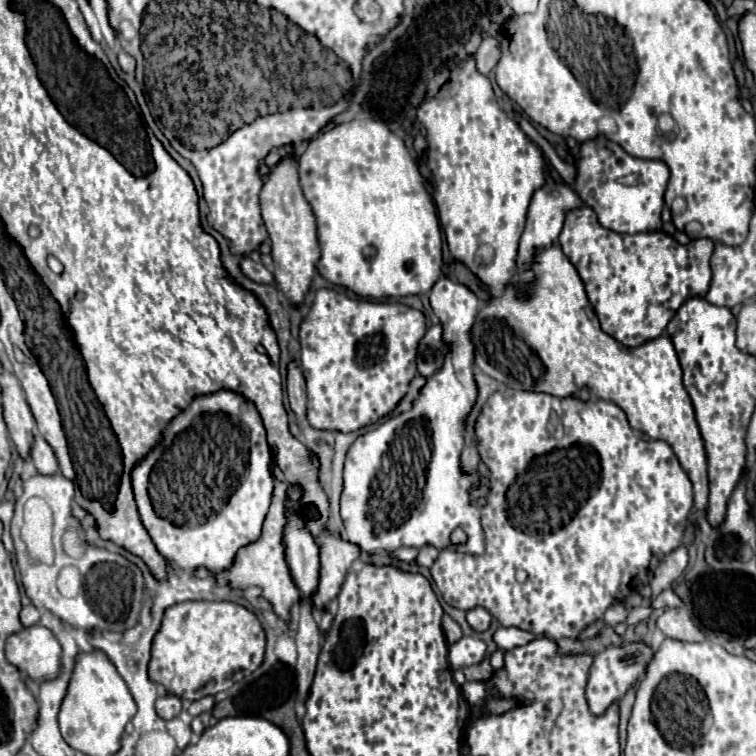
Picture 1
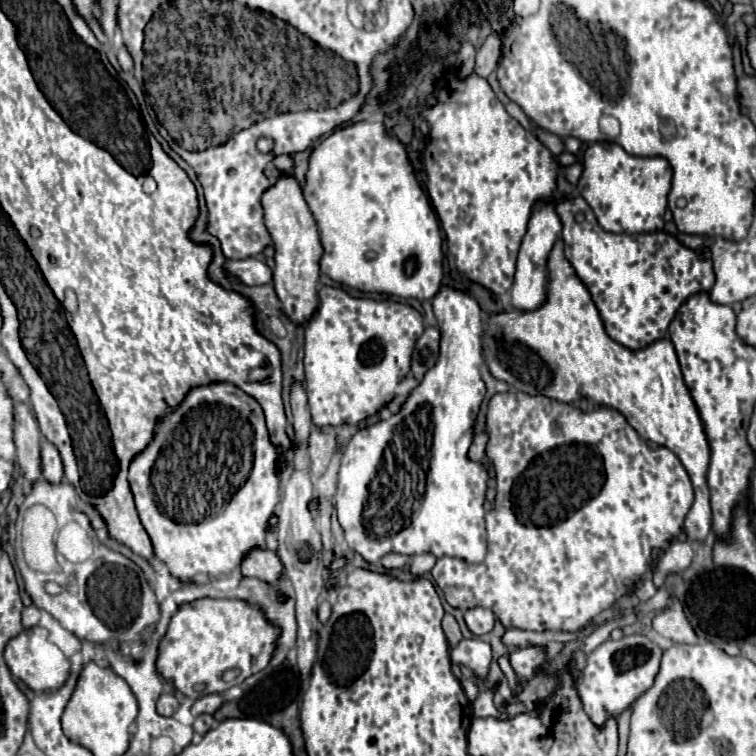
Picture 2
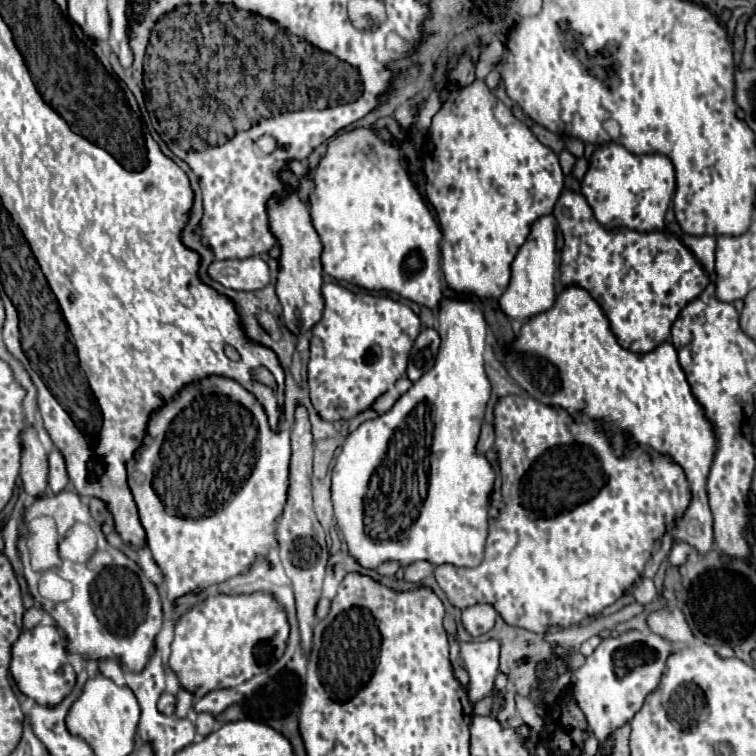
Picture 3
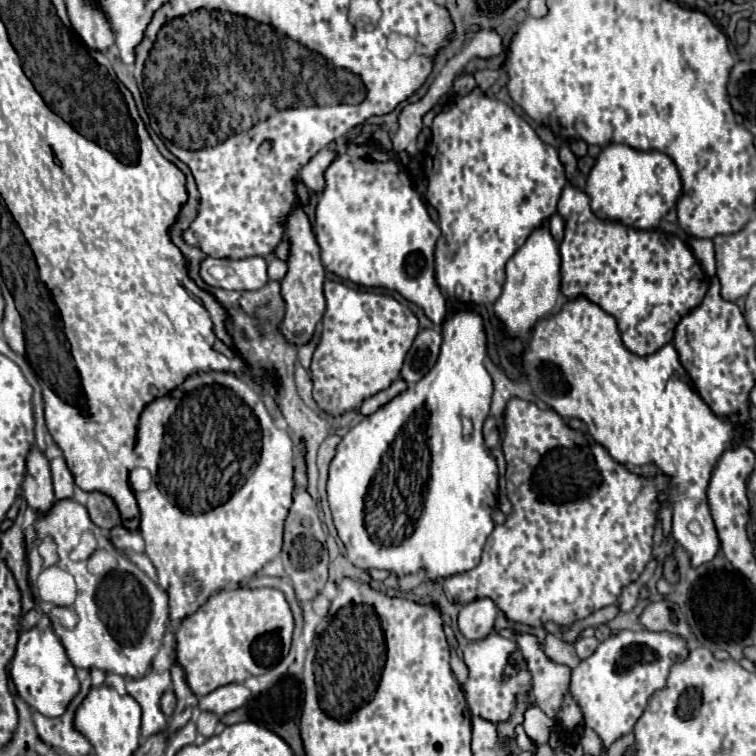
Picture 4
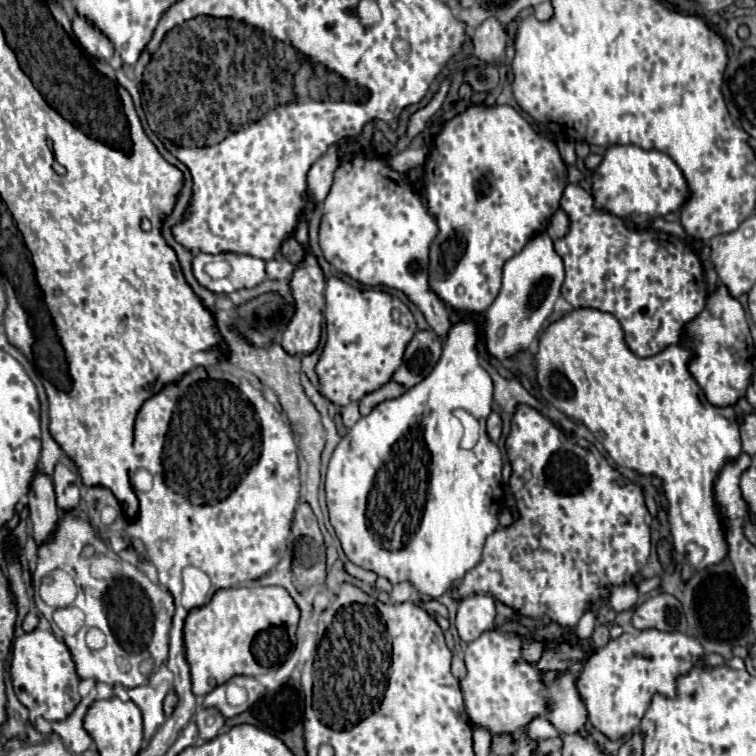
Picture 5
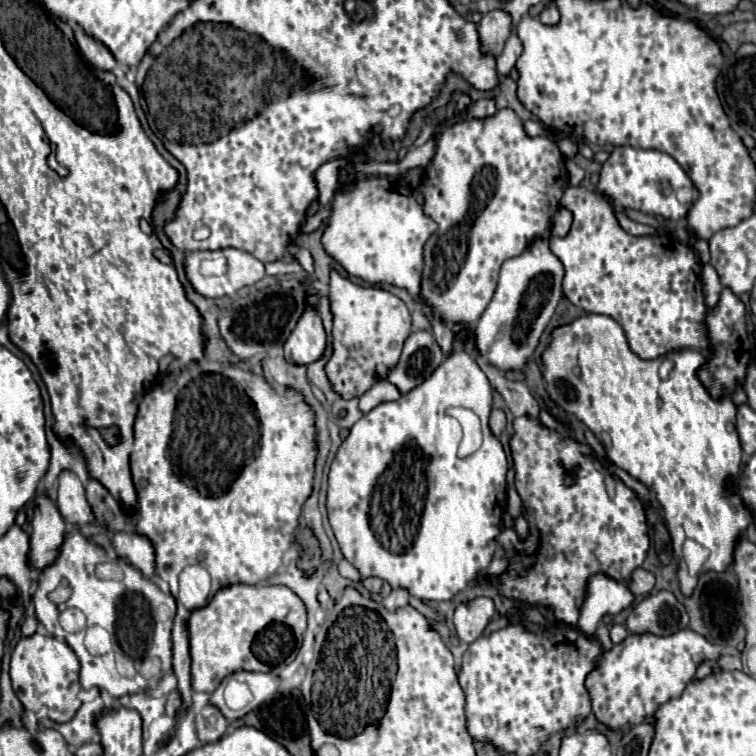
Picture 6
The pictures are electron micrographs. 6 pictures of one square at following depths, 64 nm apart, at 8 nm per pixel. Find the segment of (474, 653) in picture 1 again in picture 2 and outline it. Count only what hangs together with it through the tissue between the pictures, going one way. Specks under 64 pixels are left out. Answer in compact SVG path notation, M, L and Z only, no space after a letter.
M478 638L460 640L460 644L452 648L450 656L452 656L452 662L468 666L476 680L484 682L488 678L490 664L492 664L492 646L488 642Z

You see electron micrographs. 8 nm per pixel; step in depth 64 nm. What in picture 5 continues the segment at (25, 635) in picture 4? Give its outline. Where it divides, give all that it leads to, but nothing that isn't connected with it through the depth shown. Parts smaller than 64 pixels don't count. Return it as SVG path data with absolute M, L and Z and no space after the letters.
M34 630L28 634L20 634L14 640L10 676L18 700L28 710L46 704L48 710L44 712L44 718L48 720L66 720L80 702L80 696L76 694L80 678L76 676L76 664L72 660L72 654L68 646L58 640L50 630Z

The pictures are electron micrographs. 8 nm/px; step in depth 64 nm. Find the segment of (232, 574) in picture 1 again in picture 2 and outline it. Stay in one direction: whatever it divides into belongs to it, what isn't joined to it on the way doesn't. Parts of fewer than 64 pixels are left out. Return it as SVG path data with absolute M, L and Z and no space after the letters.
M256 548L256 552L250 552L248 560L244 560L244 564L242 564L242 572L246 576L256 576L270 584L278 582L280 570L282 568L280 568L278 556L266 548Z

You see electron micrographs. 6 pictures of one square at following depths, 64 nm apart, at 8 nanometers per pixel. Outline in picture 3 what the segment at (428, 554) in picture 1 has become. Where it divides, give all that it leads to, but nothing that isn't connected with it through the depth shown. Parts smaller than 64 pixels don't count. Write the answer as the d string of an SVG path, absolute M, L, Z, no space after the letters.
M412 564L412 568L406 568L406 572L404 572L404 580L412 582L412 584L418 584L432 572L434 572L432 564Z

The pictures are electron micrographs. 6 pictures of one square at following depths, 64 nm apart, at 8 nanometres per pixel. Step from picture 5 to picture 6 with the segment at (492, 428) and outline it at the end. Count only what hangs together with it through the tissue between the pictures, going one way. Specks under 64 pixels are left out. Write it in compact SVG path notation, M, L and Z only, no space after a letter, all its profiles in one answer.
M494 408L492 416L490 416L490 428L492 428L494 436L500 436L500 432L504 430L504 426L506 426L506 414L504 414L504 410Z

